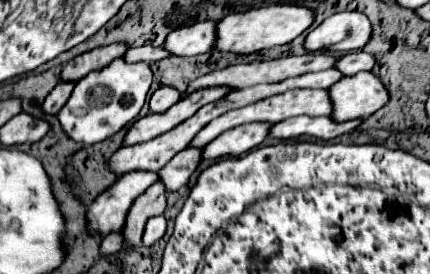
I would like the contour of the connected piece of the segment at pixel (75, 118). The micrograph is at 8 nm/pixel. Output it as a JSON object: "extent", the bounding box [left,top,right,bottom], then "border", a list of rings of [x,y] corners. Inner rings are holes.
{"extent":[57,58,153,146],"border":[[[115,58],[105,68],[89,72],[85,78],[81,78],[75,84],[71,98],[61,108],[57,118],[63,130],[67,132],[67,136],[73,138],[75,142],[85,146],[103,142],[115,136],[115,132],[123,130],[127,124],[131,124],[139,116],[145,104],[151,80],[153,80],[153,74],[147,62],[131,64],[131,62],[123,62],[123,58]]]}

